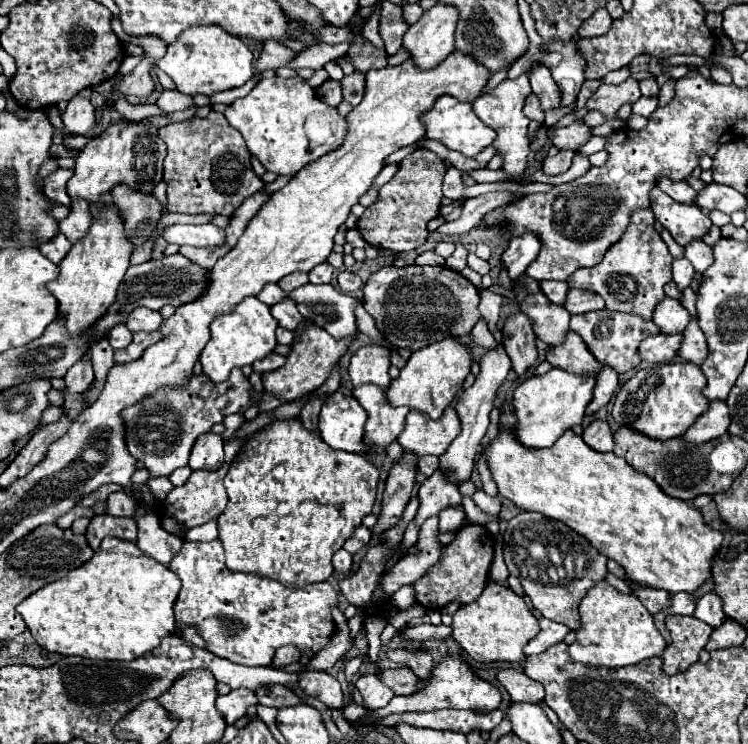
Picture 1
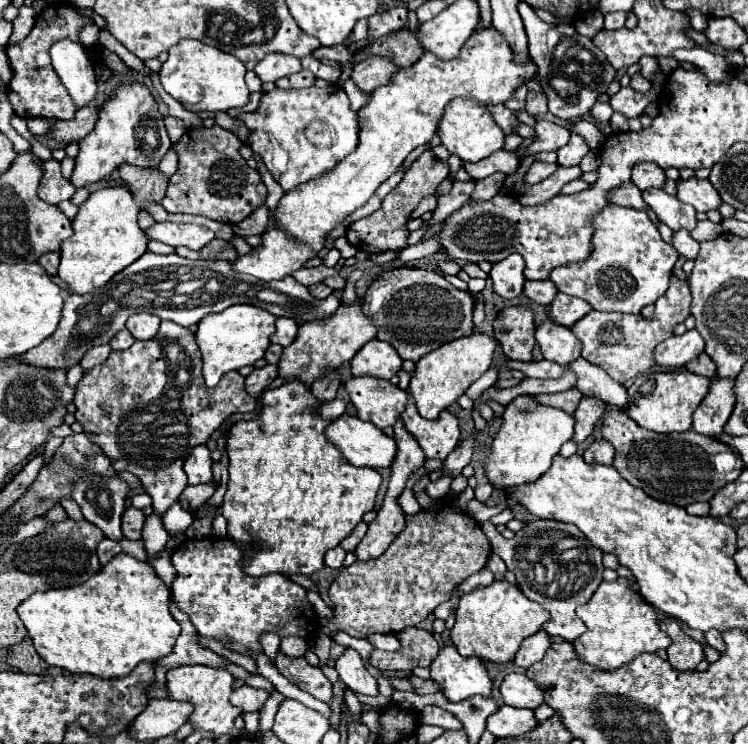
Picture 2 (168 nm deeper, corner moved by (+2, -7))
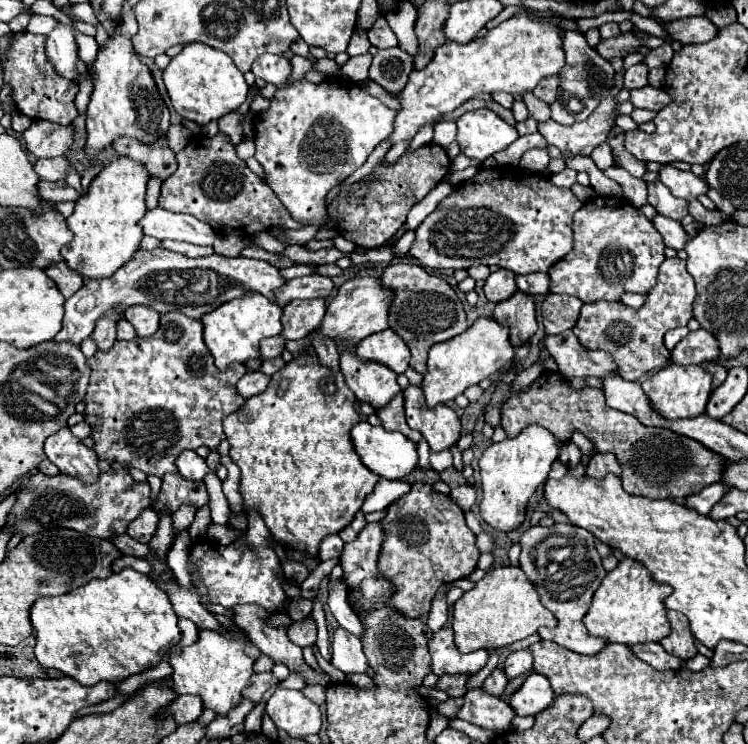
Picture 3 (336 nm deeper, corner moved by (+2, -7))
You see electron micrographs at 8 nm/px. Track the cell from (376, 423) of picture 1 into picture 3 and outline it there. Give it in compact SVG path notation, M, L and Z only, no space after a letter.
M341 354L341 374L349 390L359 402L371 404L375 410L385 408L395 394L401 392L397 384L397 374L381 364L363 364L355 354Z

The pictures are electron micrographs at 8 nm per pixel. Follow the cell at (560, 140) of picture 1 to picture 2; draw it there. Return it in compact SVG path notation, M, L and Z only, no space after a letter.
M537 120L533 128L537 132L537 142L533 142L531 146L525 148L525 152L521 154L523 158L527 158L535 152L559 150L561 146L565 146L569 142L569 136L571 136L571 132L567 128L561 128L561 126L557 126L555 122L549 122L549 120Z

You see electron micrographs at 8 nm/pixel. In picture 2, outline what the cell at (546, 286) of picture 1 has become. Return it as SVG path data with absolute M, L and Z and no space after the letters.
M527 280L525 282L525 288L523 288L523 294L527 296L527 298L531 298L533 302L537 302L537 304L543 304L543 306L549 306L551 304L551 300L555 298L555 294L557 294L557 288L555 288L555 284L551 282L551 280Z

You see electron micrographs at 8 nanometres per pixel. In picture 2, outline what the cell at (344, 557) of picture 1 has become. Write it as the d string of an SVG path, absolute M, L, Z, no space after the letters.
M335 546L333 550L329 550L329 552L325 554L325 564L327 564L329 568L333 568L333 570L339 570L341 564L343 564L345 554L347 554L347 552L345 552L341 546Z

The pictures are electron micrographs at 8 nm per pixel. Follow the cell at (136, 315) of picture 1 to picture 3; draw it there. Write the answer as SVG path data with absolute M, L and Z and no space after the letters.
M143 306L127 308L127 312L123 316L133 324L139 338L147 338L147 336L155 334L159 328L159 312L155 312L151 308L143 308Z

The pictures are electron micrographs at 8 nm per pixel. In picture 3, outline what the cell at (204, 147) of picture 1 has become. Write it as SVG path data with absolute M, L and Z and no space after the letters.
M219 132L213 138L193 136L189 144L177 154L179 168L169 176L161 186L159 208L171 212L183 212L199 218L213 226L217 234L239 234L253 236L257 232L269 230L271 226L301 228L301 222L295 222L281 200L261 182L247 164L235 154L235 146L229 136Z

